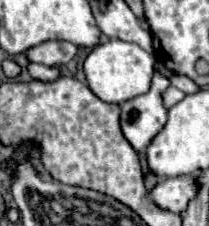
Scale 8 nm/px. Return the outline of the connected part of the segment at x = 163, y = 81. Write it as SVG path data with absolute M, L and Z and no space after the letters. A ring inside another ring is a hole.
M155 74L151 90L147 94L121 104L121 130L137 152L145 150L167 122L167 110L161 102L167 86L169 80L161 74Z

